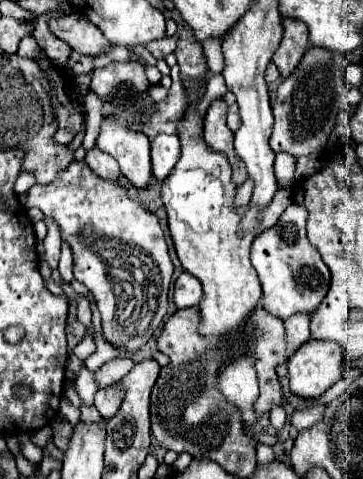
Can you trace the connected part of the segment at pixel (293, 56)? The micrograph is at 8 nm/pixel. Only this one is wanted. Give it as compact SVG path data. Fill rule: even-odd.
M282 18L282 24L284 36L272 56L272 62L278 66L282 78L288 78L308 48L308 30L304 22L292 22L292 18Z

